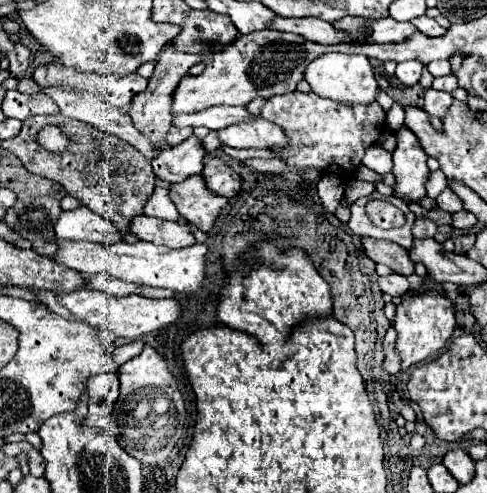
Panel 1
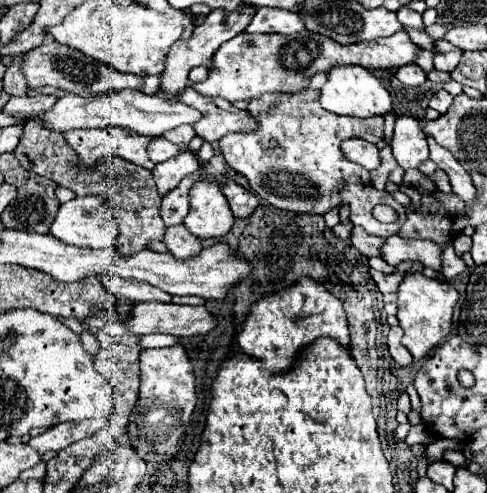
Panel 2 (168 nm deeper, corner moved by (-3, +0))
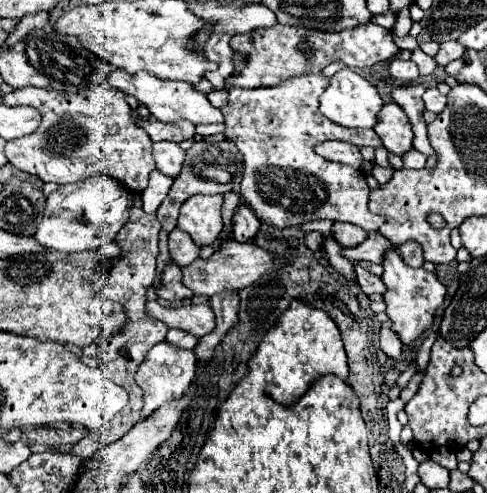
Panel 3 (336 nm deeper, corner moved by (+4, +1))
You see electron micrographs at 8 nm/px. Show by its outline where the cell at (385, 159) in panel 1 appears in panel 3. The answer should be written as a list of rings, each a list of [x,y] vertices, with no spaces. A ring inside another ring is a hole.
[[[324,141],[324,143],[316,145],[314,151],[328,161],[346,163],[346,165],[352,165],[354,169],[360,169],[360,165],[364,161],[360,155],[360,149],[356,145],[350,145],[344,141]]]

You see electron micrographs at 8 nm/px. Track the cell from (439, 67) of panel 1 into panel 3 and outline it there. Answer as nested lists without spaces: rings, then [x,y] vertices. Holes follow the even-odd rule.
[[[446,41],[446,43],[440,45],[440,51],[438,51],[438,55],[434,59],[436,59],[438,65],[446,67],[450,61],[460,59],[464,55],[464,51],[466,51],[466,47],[462,43],[458,43],[458,41]]]

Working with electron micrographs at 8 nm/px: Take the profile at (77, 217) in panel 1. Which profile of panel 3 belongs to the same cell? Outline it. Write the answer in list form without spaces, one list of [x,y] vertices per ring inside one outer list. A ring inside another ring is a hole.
[[[92,175],[80,183],[60,185],[54,193],[46,197],[44,217],[38,225],[34,239],[42,247],[76,253],[76,251],[96,251],[100,245],[114,241],[120,227],[128,221],[128,209],[132,199],[128,199],[128,191],[122,187],[118,179],[112,175]]]

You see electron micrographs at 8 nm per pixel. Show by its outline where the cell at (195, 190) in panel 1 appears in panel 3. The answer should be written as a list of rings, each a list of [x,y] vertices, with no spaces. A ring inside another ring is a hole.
[[[194,195],[192,199],[188,199],[188,201],[180,207],[178,229],[180,229],[180,231],[186,231],[198,247],[214,245],[216,239],[220,237],[222,227],[224,227],[220,209],[222,209],[222,195]]]

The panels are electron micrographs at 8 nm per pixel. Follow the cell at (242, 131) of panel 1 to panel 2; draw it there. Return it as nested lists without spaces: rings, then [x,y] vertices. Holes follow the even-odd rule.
[[[193,86],[185,88],[179,100],[205,114],[205,118],[195,124],[197,136],[205,142],[219,142],[227,132],[251,132],[251,128],[255,128],[255,118],[247,110],[239,110],[221,98],[201,96]]]

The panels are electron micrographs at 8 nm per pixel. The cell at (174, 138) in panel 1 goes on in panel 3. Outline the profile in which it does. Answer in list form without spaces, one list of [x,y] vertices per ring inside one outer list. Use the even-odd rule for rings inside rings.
[[[148,119],[148,123],[136,123],[142,127],[152,141],[174,141],[180,143],[184,139],[192,139],[196,135],[194,125],[184,121],[184,123],[160,123],[158,119]]]

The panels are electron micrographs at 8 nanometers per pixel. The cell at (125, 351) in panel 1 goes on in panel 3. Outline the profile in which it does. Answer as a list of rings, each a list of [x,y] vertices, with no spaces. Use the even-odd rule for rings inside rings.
[[[170,329],[168,335],[166,335],[166,341],[176,345],[176,347],[186,347],[186,349],[194,349],[196,343],[198,343],[198,339],[194,335],[190,335],[182,329]]]

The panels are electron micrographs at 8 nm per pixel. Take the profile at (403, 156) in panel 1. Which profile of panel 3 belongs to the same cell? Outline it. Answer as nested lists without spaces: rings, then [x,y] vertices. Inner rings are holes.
[[[394,101],[382,107],[380,123],[374,127],[374,131],[390,153],[404,155],[408,149],[412,149],[412,125],[408,123],[404,109]]]

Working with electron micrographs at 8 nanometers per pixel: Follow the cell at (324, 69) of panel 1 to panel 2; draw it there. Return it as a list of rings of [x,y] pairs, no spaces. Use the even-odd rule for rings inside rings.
[[[337,64],[327,72],[327,82],[321,88],[321,106],[329,112],[335,114],[345,114],[345,116],[377,116],[377,114],[387,114],[391,110],[391,96],[383,88],[383,84],[363,66],[355,64]]]

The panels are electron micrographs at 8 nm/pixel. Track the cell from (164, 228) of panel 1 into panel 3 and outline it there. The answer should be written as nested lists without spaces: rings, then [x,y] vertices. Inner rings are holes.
[[[174,229],[170,233],[170,239],[168,239],[168,249],[170,249],[170,255],[172,255],[172,261],[178,265],[178,267],[186,267],[190,265],[194,259],[200,257],[200,247],[196,247],[192,243],[192,239],[180,231],[180,229]]]

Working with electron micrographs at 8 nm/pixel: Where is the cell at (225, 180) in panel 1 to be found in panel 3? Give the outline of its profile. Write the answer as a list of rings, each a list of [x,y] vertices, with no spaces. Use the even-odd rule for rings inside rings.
[[[240,205],[234,213],[234,239],[238,243],[252,243],[258,231],[260,221],[256,219],[256,215],[246,205]]]

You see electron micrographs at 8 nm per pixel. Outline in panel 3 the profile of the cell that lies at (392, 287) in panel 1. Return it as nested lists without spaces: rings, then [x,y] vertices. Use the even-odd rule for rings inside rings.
[[[354,267],[354,271],[356,271],[356,281],[358,281],[358,285],[360,285],[360,289],[362,289],[362,293],[366,293],[366,295],[372,295],[372,293],[384,293],[386,291],[386,287],[384,287],[384,283],[382,283],[382,279],[380,277],[376,277],[376,275],[372,275],[372,273],[368,273],[368,271],[364,271],[362,267]]]

